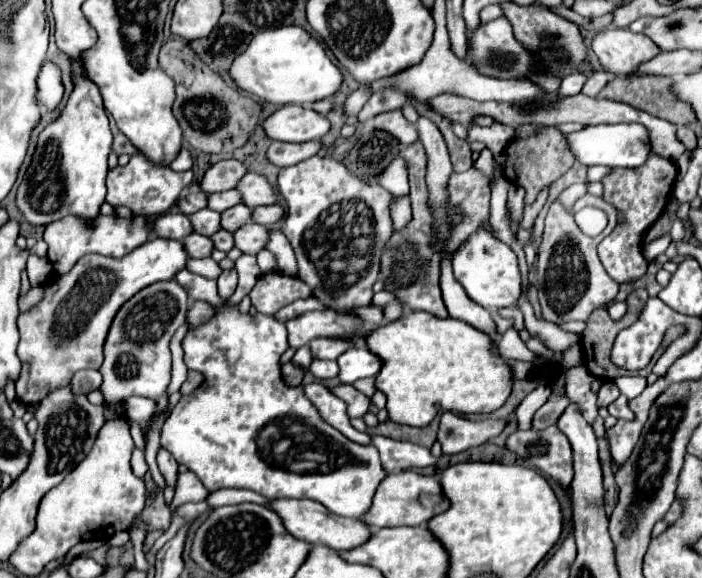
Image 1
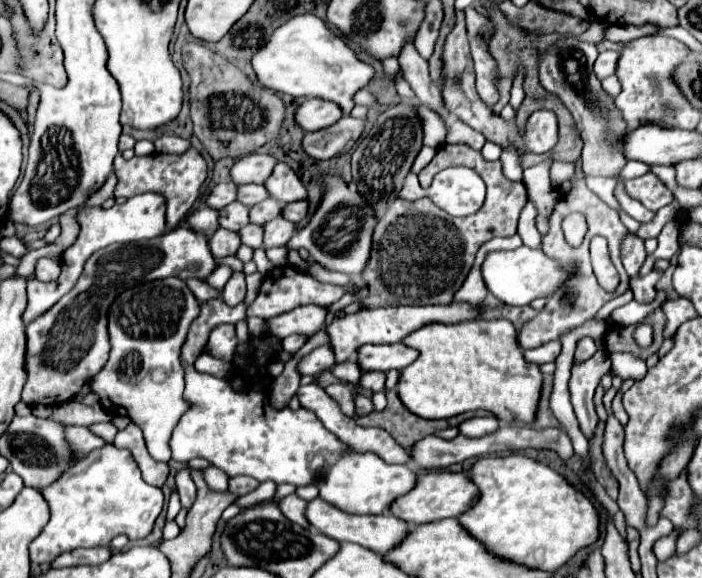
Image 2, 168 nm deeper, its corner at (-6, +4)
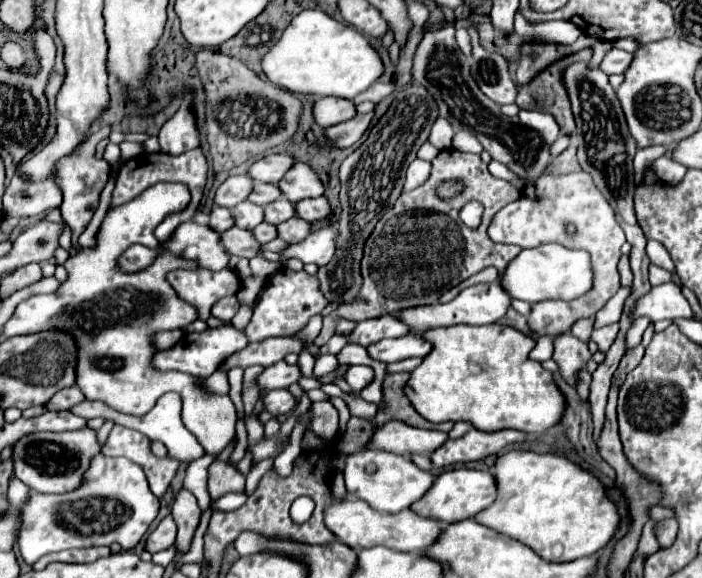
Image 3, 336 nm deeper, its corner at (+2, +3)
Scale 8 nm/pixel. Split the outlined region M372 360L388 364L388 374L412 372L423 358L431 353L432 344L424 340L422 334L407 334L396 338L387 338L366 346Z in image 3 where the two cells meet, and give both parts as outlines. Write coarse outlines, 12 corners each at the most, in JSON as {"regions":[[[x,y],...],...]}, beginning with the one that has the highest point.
{"regions":[[[407,334],[366,346],[372,360],[389,364],[425,357],[432,344]],[[411,357],[388,364],[388,374],[412,372],[424,357]]]}

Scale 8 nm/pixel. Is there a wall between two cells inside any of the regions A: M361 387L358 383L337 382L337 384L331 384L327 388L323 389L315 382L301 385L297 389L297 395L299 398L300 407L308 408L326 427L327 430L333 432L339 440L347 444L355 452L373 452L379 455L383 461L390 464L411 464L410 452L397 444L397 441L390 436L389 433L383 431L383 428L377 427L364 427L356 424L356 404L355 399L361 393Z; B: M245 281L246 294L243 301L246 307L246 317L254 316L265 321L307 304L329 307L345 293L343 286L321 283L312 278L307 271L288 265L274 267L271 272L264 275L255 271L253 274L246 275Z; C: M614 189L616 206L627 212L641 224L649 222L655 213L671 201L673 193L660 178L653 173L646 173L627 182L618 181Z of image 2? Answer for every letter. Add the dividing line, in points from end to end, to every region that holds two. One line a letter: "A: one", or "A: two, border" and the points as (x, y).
A: two, border (323, 389), (336, 401), (346, 415), (353, 417)
B: two, border (264, 275), (260, 288), (248, 308)
C: two, border (624, 183), (626, 191), (654, 213)

